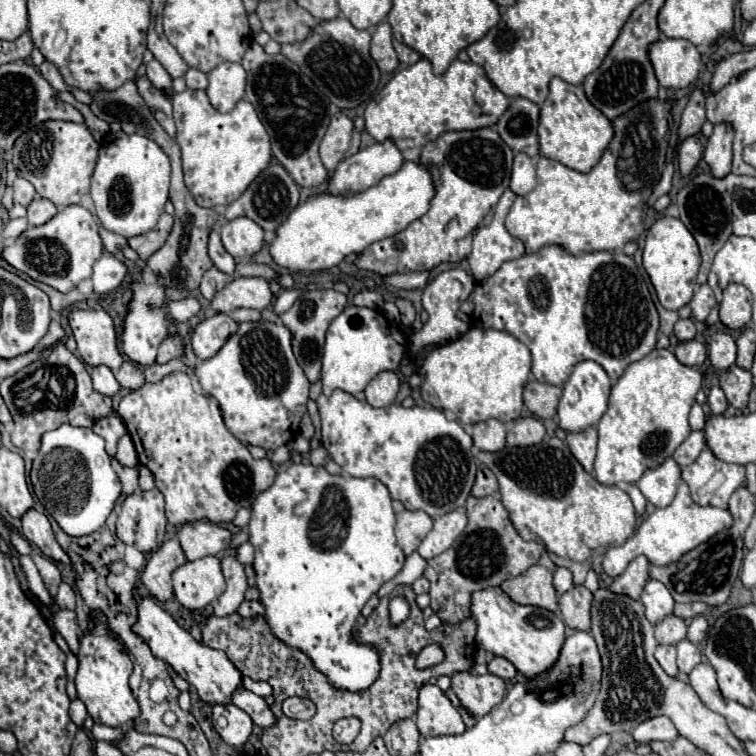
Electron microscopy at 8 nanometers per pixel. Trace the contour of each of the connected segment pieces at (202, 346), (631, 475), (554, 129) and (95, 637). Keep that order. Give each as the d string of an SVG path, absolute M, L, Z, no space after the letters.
M214 314L202 320L192 334L192 348L198 358L212 358L222 344L238 330L238 324L228 314Z
M656 348L642 360L628 364L612 388L606 414L598 422L596 480L604 486L620 482L636 484L646 470L670 458L690 434L688 414L700 386L702 374L680 364L670 350Z
M552 78L550 94L540 108L538 136L542 156L558 160L572 170L590 172L598 164L602 152L608 148L610 140L614 138L614 128L612 120L606 118L598 108L594 108L590 100L586 100L582 86L572 86L562 78Z
M98 612L94 630L86 632L80 640L78 650L78 674L76 674L76 690L78 698L86 704L88 716L92 716L94 722L106 724L112 728L124 726L140 716L138 702L128 686L128 678L132 674L132 660L124 650L122 642L108 630L106 618Z

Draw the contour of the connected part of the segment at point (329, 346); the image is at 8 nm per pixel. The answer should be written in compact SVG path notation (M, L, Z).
M346 306L330 324L326 332L326 346L322 356L322 386L324 394L330 396L336 388L358 394L366 384L384 370L398 370L400 360L404 358L408 340L404 332L392 326L380 310Z

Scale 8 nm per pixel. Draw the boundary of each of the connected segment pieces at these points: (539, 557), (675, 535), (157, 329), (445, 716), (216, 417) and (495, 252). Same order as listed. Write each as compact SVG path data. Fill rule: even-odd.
M498 496L474 498L466 502L468 524L464 532L456 538L456 542L436 558L428 560L428 568L424 576L430 580L430 596L436 616L442 618L444 624L462 622L470 616L470 596L476 590L484 590L490 586L500 586L506 578L518 576L526 572L530 566L544 566L550 572L556 570L550 560L546 548L538 542L526 542L514 530L510 516Z
M680 482L672 504L668 504L664 508L656 508L652 514L644 516L642 524L636 528L636 532L622 546L608 548L604 562L602 562L604 572L608 576L616 578L618 574L622 574L626 570L630 560L634 560L640 554L644 554L652 564L658 564L658 566L672 564L678 558L682 558L686 552L694 550L696 546L704 544L706 540L710 540L714 534L730 528L732 524L734 524L734 518L730 516L730 512L726 508L714 508L714 506L704 508L704 506L694 504L694 500L690 498L688 484Z
M140 274L134 276L132 292L134 292L134 300L130 302L130 312L128 312L126 320L124 320L122 350L132 362L136 362L140 366L150 366L156 360L158 344L168 336L168 314L174 320L186 322L188 318L192 318L192 316L196 316L200 312L200 304L198 304L196 298L184 298L184 300L170 300L170 302L166 302L164 286L160 286L160 284L148 286L148 284L144 284Z
M436 684L420 688L416 724L422 736L458 736L466 730L460 712Z
M184 372L128 392L120 400L118 414L130 432L140 464L154 474L156 488L166 498L166 520L172 526L196 520L230 524L238 508L252 508L256 496L274 482L272 462L252 458L248 448L226 428L218 402L194 392Z
M506 190L500 198L500 202L494 208L494 218L486 228L478 228L474 232L472 252L468 256L468 264L472 270L472 276L480 282L488 276L492 276L502 262L516 260L526 254L524 244L508 234L504 228L506 214L516 200L516 194L512 190Z

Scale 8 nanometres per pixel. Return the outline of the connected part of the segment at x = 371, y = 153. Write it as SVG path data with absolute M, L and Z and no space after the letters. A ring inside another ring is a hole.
M390 140L380 144L376 142L344 158L334 170L334 176L328 180L326 192L334 196L364 192L366 188L378 184L384 176L398 172L402 164L402 152Z

